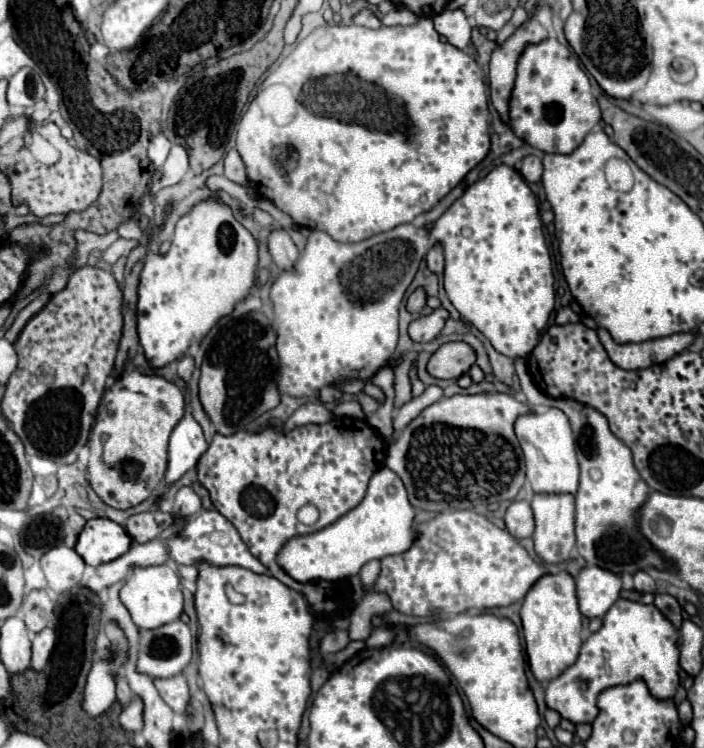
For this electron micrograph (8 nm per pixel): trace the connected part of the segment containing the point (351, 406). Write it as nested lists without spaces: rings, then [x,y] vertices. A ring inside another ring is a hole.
[[[351,400],[351,402],[339,402],[335,408],[333,408],[333,414],[335,416],[353,416],[353,418],[365,418],[365,412],[361,408],[359,402]]]

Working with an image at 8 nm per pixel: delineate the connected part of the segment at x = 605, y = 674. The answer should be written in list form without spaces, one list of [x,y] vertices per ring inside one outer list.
[[[619,598],[611,610],[605,614],[603,618],[603,628],[595,634],[591,634],[585,644],[581,646],[579,658],[577,662],[567,668],[561,676],[557,676],[555,680],[549,682],[547,690],[545,690],[545,704],[547,708],[555,710],[561,714],[561,718],[571,720],[573,724],[581,724],[581,722],[593,722],[597,716],[597,708],[595,708],[595,700],[599,696],[601,690],[609,688],[609,686],[617,686],[617,684],[629,684],[637,678],[645,680],[651,694],[655,698],[671,698],[679,686],[679,632],[673,628],[673,624],[651,604],[645,606],[641,602],[631,602],[625,598]]]

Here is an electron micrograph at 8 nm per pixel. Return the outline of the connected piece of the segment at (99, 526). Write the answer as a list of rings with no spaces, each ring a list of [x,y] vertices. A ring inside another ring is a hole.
[[[93,518],[85,524],[77,538],[77,554],[83,556],[85,564],[99,566],[117,560],[131,548],[131,536],[123,526],[109,518]]]

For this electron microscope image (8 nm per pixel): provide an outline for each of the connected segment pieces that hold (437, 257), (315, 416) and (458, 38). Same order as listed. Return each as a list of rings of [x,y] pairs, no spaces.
[[[433,246],[433,248],[427,252],[425,262],[427,262],[427,268],[429,268],[433,274],[443,274],[443,250],[441,250],[441,246]]]
[[[307,402],[307,404],[303,404],[299,410],[295,410],[293,416],[289,416],[289,418],[283,422],[283,432],[291,432],[293,428],[305,426],[305,424],[329,422],[331,416],[333,416],[333,414],[331,414],[323,404]]]
[[[443,10],[433,18],[435,30],[447,38],[447,42],[459,50],[465,50],[471,42],[471,26],[461,10]]]

